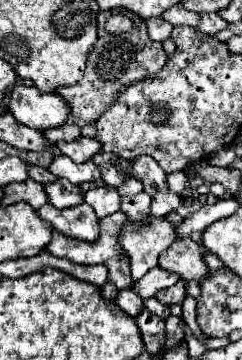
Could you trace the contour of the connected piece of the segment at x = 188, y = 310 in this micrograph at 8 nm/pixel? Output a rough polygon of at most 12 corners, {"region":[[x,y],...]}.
{"region":[[195,298],[183,300],[183,320],[191,332],[201,340],[195,320]]}

